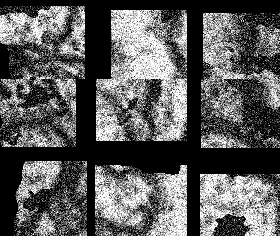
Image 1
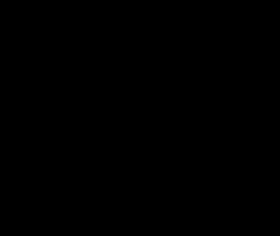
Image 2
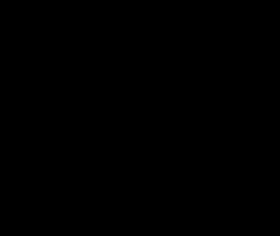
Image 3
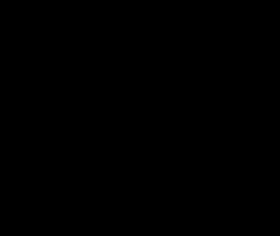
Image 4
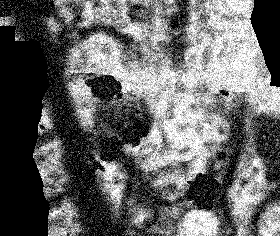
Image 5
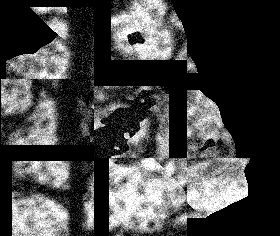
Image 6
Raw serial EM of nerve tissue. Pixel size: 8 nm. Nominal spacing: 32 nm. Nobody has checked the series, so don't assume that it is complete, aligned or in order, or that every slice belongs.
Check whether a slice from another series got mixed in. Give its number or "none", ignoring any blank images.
none

